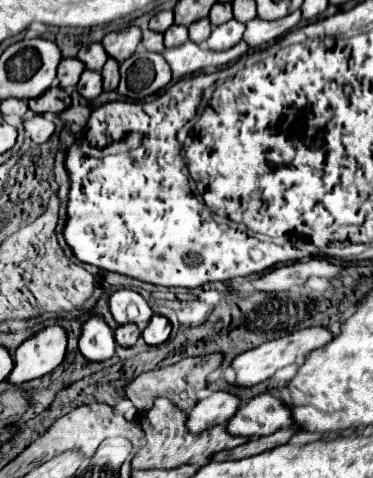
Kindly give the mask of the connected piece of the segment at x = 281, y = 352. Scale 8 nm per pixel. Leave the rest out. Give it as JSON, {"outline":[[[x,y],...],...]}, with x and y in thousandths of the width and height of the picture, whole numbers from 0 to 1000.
{"outline":[[[820,686],[820,690],[799,690],[799,695],[772,699],[772,703],[724,711],[724,715],[708,715],[676,732],[660,732],[660,736],[638,741],[617,762],[617,770],[633,778],[633,808],[643,808],[643,812],[686,808],[686,803],[718,795],[724,787],[735,787],[751,770],[804,753],[810,745],[820,745],[826,736],[836,736],[847,728],[863,728],[885,711],[890,711],[890,699],[874,686]]]}

